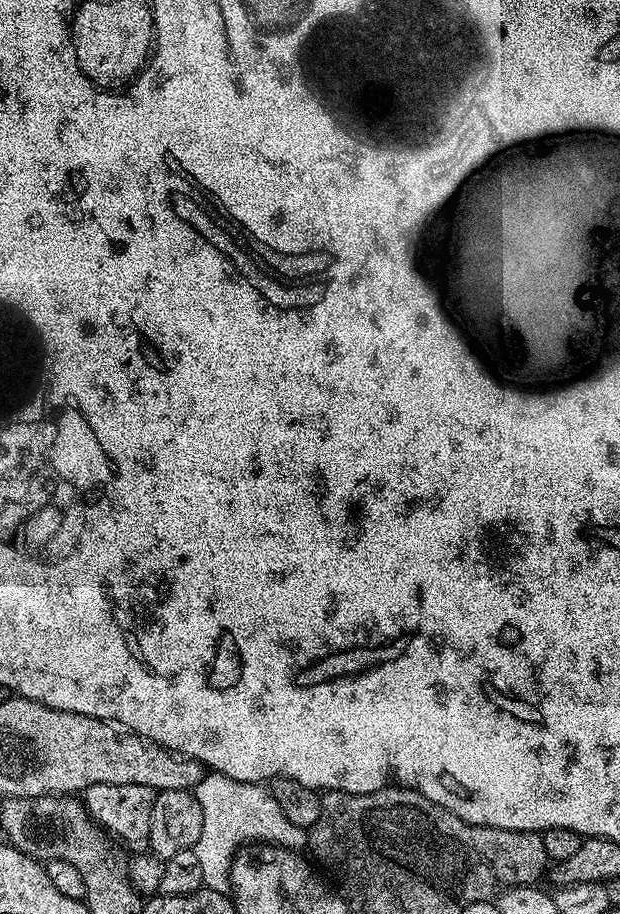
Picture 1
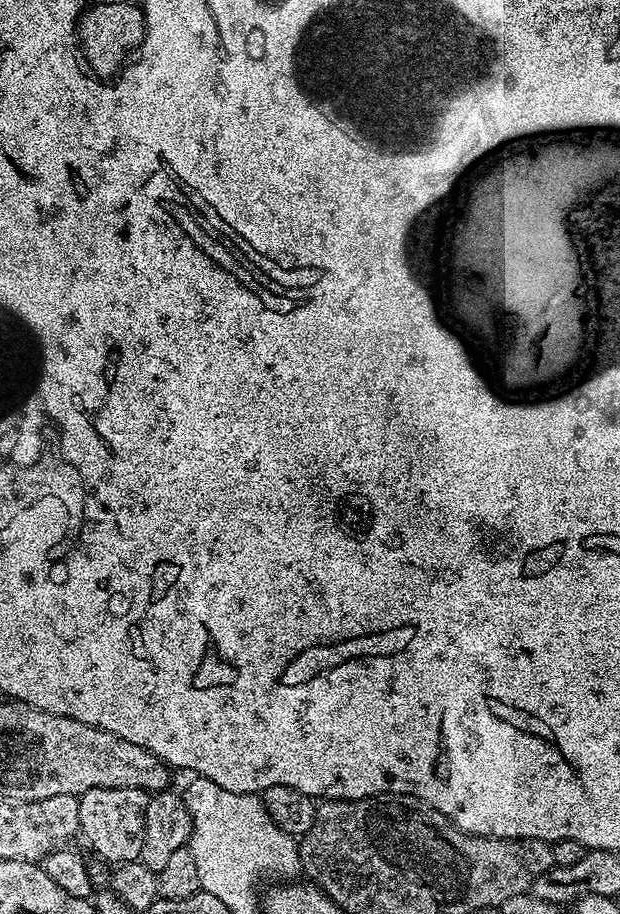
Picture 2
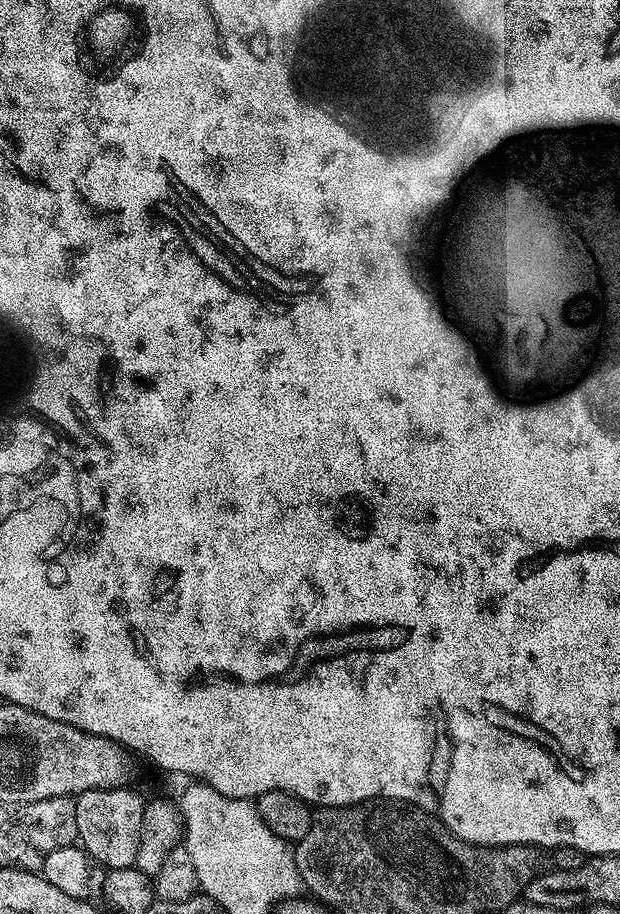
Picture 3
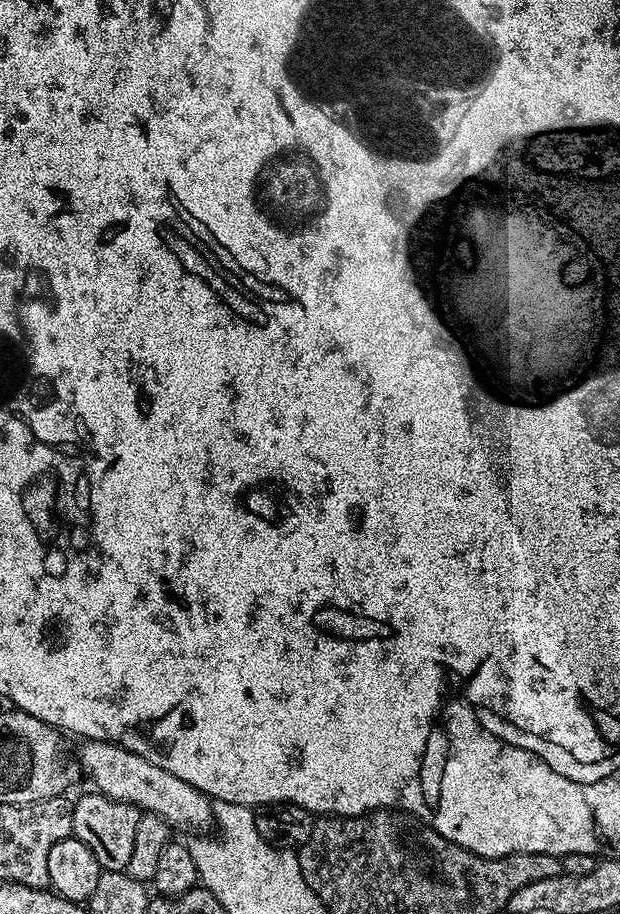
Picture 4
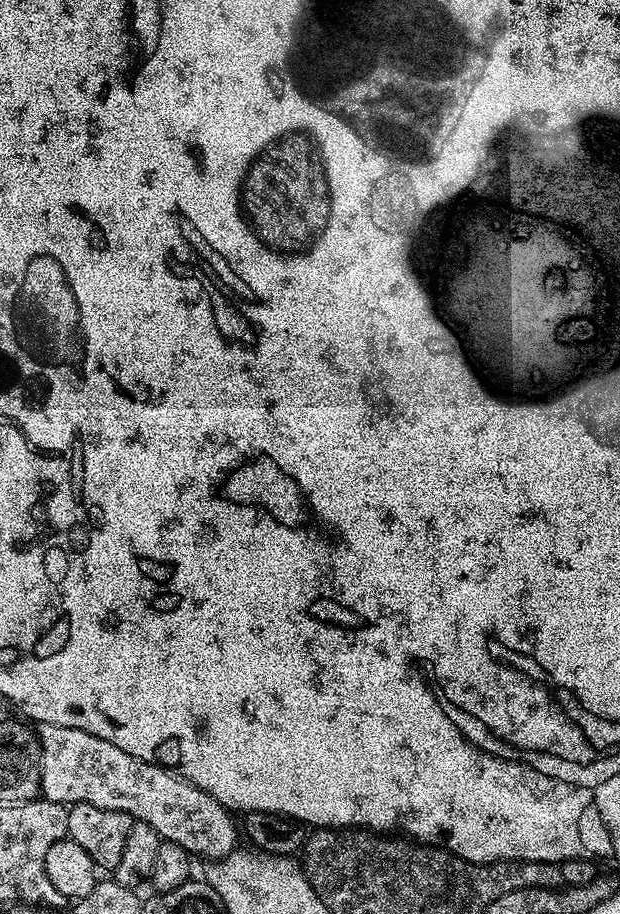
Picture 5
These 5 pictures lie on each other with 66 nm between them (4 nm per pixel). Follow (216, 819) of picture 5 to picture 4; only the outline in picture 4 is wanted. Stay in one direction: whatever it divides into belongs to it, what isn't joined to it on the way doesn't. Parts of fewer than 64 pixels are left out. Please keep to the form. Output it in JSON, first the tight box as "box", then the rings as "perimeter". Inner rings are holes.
{"box":[80,740,213,834],"perimeter":[[[84,740],[81,745],[80,764],[92,783],[91,787],[100,795],[132,804],[140,809],[141,813],[152,812],[166,821],[172,830],[189,828],[192,834],[200,834],[207,829],[204,828],[207,824],[209,827],[213,823],[209,797],[190,786],[190,782],[182,782],[182,778],[174,778],[174,774],[162,770],[162,766],[146,762],[144,756],[120,748],[116,744],[107,744],[105,740]]]}

